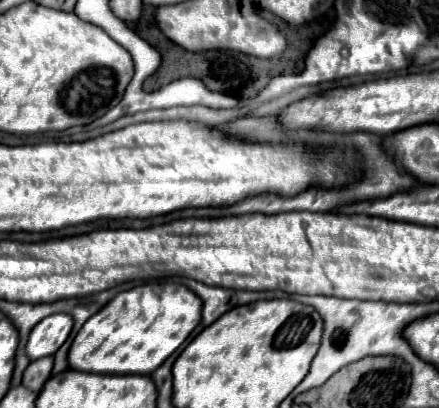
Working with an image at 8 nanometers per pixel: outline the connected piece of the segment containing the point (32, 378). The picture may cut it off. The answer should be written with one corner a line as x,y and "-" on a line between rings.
46,356
46,358
40,358
40,360
30,362
30,366
28,366
26,372
24,372
22,384
28,386
30,390
40,392
42,386
46,384
46,380
48,380
50,374
52,374
52,366
54,366
54,358
52,358
52,356

